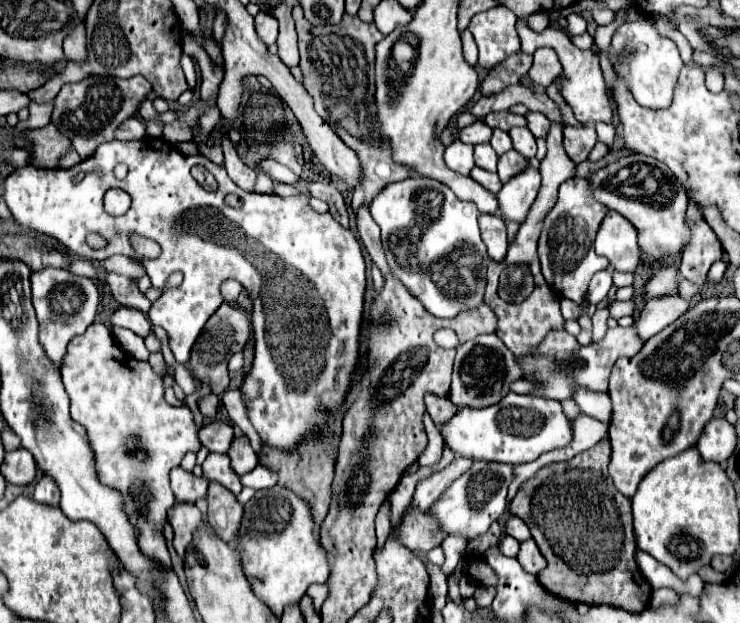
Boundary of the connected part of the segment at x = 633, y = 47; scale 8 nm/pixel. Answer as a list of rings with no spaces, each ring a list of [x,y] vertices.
[[[649,20],[621,24],[609,48],[609,58],[617,66],[619,74],[627,80],[635,100],[645,108],[667,108],[673,98],[677,74],[683,66],[675,42],[661,38]]]

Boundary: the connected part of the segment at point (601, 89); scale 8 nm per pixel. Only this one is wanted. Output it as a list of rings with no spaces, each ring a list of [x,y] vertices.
[[[517,24],[517,32],[521,42],[535,42],[539,46],[549,46],[553,50],[557,50],[559,60],[563,64],[563,84],[561,84],[561,94],[565,98],[565,102],[573,108],[575,118],[581,124],[595,124],[595,122],[611,122],[613,118],[613,110],[611,110],[611,102],[607,98],[607,90],[605,90],[605,80],[603,80],[603,72],[599,66],[599,56],[593,50],[579,50],[573,46],[573,42],[569,40],[569,36],[563,30],[553,30],[553,28],[545,28],[541,34],[533,32],[529,26],[525,24]]]

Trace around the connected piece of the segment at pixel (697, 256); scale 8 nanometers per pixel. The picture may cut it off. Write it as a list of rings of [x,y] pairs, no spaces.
[[[695,202],[689,204],[685,220],[687,220],[687,226],[691,228],[691,240],[685,244],[679,272],[689,282],[703,284],[711,264],[721,258],[723,248],[721,248],[719,238],[715,236],[715,232],[703,220]]]

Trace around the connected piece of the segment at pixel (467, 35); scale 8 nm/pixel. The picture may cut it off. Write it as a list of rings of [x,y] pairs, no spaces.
[[[468,29],[461,34],[461,40],[465,60],[467,63],[471,64],[471,66],[475,66],[478,62],[478,48],[471,32]]]

